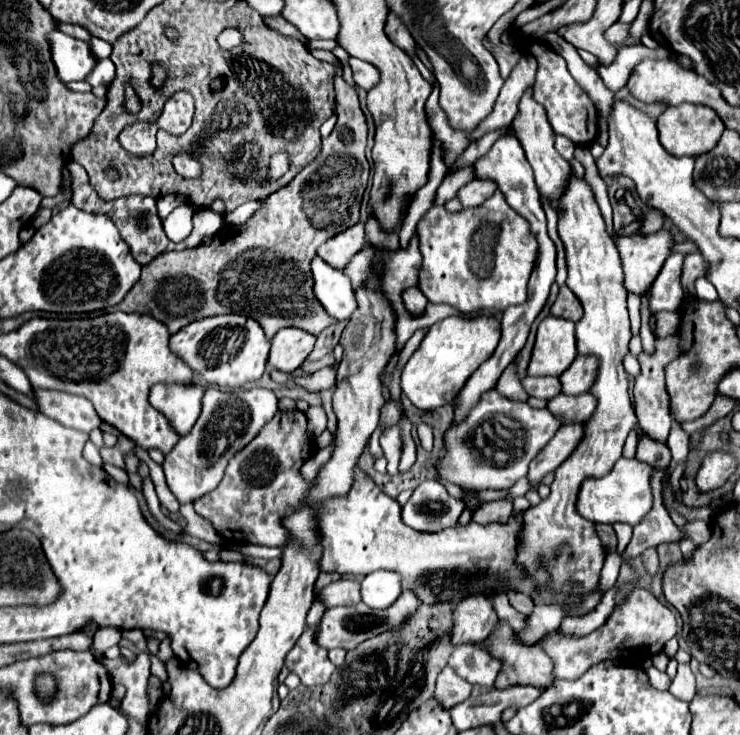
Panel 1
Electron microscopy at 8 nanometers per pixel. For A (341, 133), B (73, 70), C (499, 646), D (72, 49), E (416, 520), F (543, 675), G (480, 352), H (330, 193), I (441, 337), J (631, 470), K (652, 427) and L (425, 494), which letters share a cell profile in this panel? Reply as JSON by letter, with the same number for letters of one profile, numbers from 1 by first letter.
{"A":1,"B":2,"C":3,"D":2,"E":4,"F":3,"G":5,"H":1,"I":5,"J":6,"K":7,"L":4}

